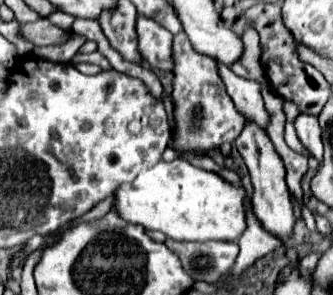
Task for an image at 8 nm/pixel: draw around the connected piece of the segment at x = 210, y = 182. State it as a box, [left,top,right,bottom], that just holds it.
[114,158,246,242]

